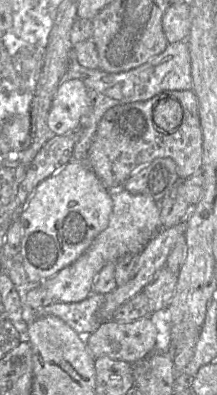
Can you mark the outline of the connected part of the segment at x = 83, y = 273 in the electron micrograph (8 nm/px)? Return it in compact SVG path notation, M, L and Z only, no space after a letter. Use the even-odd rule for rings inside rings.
M120 188L111 191L113 208L108 226L92 241L87 250L72 264L61 269L42 284L53 302L80 302L92 294L92 286L100 270L108 262L126 254L139 254L147 242L161 229L159 202L144 194L133 194Z

